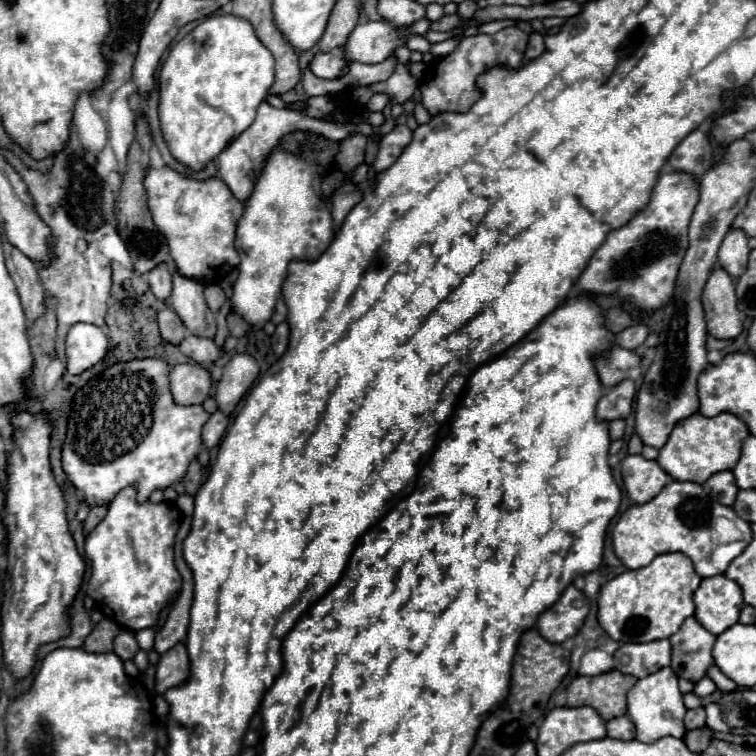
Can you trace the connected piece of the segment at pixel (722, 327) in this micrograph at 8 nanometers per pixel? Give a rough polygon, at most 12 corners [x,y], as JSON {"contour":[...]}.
{"contour":[[711,270],[701,294],[707,332],[729,340],[741,334],[735,280]]}

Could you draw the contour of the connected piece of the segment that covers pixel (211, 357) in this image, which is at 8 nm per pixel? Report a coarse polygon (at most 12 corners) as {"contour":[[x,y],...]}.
{"contour":[[187,336],[179,350],[203,368],[219,358],[209,338]]}

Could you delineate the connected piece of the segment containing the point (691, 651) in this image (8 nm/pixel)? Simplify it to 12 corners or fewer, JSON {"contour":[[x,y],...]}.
{"contour":[[693,616],[669,638],[671,668],[701,680],[713,664],[715,636]]}

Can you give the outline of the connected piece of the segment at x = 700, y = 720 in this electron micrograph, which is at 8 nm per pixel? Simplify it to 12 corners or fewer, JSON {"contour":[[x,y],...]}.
{"contour":[[687,710],[685,728],[703,728],[705,710]]}

